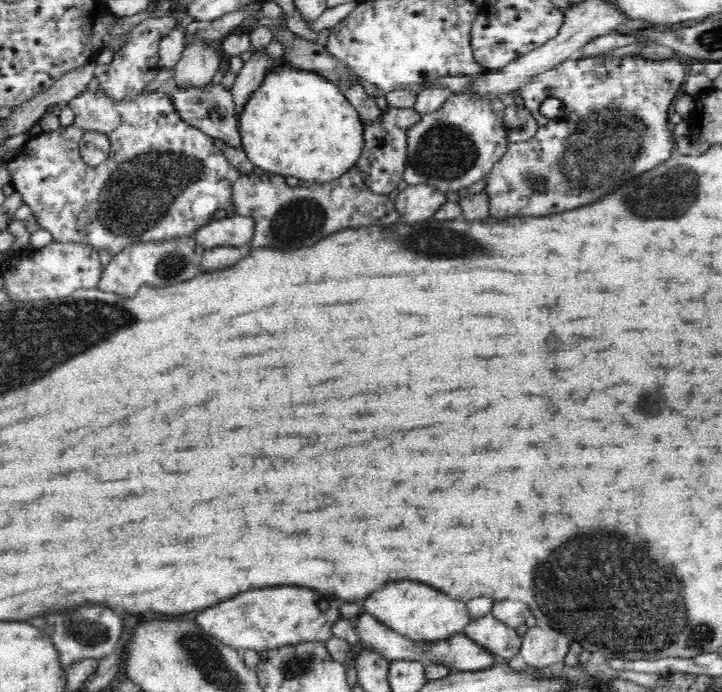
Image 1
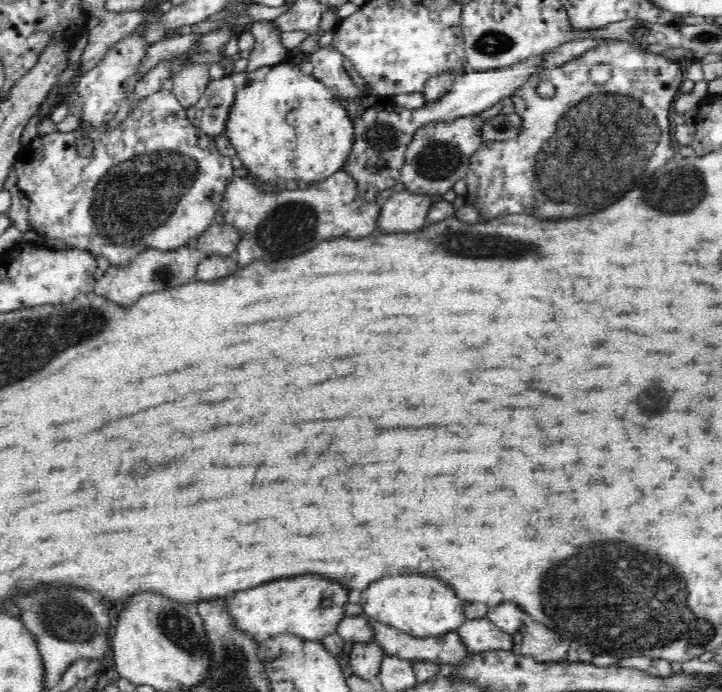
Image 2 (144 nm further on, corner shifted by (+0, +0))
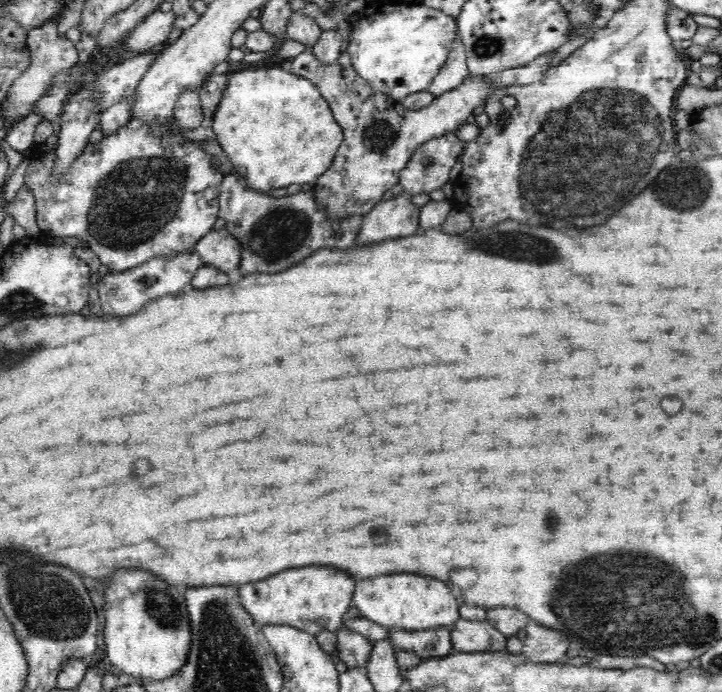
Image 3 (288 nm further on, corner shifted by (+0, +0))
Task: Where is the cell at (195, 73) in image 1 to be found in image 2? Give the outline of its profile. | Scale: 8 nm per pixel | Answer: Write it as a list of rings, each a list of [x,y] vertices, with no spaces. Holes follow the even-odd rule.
[[[190,62],[184,64],[182,70],[178,74],[172,76],[170,80],[170,90],[174,92],[174,96],[178,98],[178,102],[182,102],[184,108],[196,104],[200,100],[200,96],[206,92],[210,80],[210,68],[212,62]]]

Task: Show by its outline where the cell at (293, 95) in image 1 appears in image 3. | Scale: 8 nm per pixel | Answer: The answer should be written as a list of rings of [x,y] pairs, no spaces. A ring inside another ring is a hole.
[[[288,66],[232,72],[230,84],[216,110],[212,130],[218,136],[216,140],[226,158],[240,174],[240,182],[248,190],[260,194],[270,194],[276,188],[288,188],[290,184],[310,184],[334,164],[334,156],[344,144],[344,128],[336,122],[330,102],[318,92],[312,82],[290,74]]]

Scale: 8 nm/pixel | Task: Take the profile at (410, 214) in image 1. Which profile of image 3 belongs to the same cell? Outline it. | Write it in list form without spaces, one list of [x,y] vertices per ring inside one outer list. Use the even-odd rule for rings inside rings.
[[[410,194],[394,196],[392,200],[382,200],[362,222],[362,230],[356,246],[376,244],[388,238],[408,238],[420,228],[422,208],[414,206]]]

